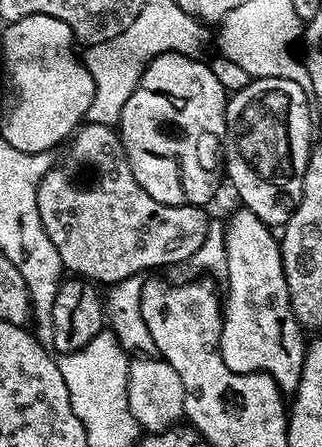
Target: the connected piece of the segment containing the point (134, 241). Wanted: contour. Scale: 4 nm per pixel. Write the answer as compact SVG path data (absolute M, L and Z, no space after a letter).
M84 123L75 130L66 149L67 154L60 161L58 158L41 179L37 191L37 211L68 274L78 275L92 283L124 281L146 274L146 269L190 262L201 243L205 243L208 210L198 205L157 203L157 199L153 199L153 195L146 193L141 183L133 179L123 142L112 126Z

